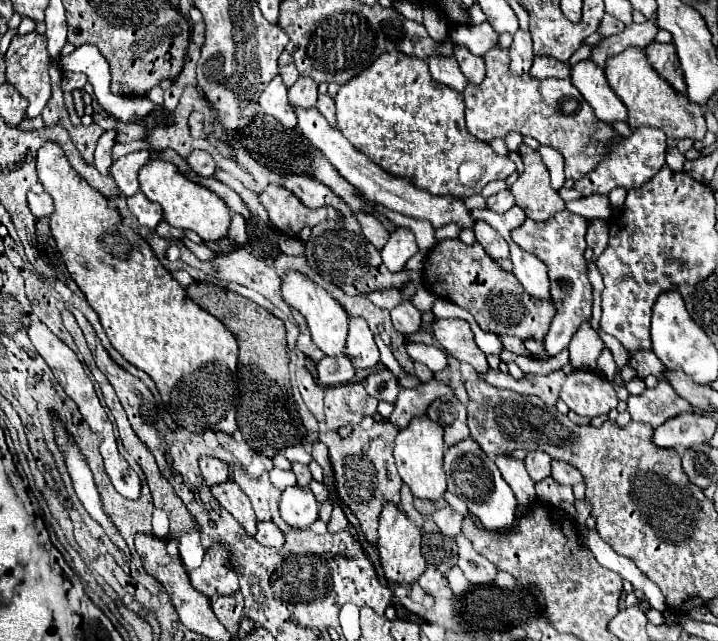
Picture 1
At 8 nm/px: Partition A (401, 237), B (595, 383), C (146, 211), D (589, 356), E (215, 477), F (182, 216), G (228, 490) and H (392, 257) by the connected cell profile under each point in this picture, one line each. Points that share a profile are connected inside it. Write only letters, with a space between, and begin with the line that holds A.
A H
B
C
D
E
F
G

